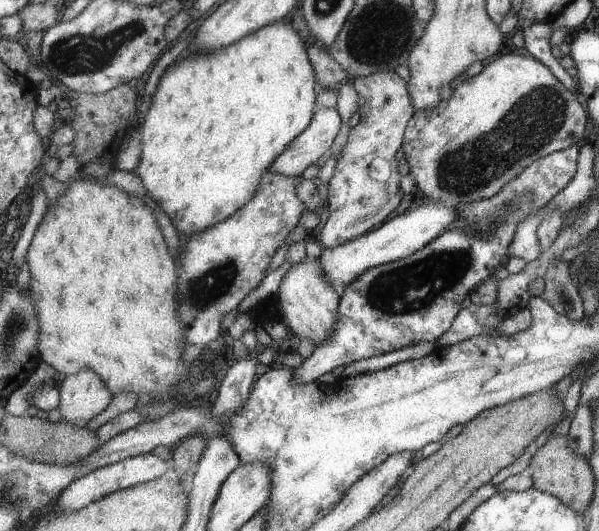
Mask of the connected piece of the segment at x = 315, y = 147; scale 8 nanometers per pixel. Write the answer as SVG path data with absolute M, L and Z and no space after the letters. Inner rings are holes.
M324 107L317 110L310 126L307 126L307 129L302 131L302 134L297 136L290 143L290 146L286 147L286 150L273 162L270 172L280 173L289 177L300 177L308 166L318 162L332 148L336 137L346 129L345 126L342 115L337 107Z

